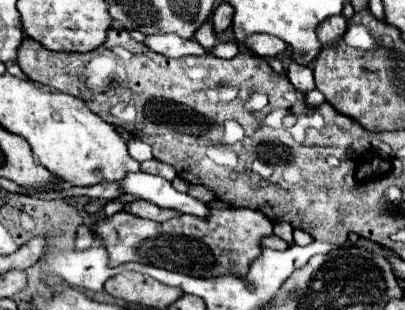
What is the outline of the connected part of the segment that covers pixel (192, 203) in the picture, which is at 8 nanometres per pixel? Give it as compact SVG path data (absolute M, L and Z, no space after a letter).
M127 173L117 181L123 195L133 195L143 201L149 201L161 209L173 209L181 213L191 213L197 217L205 217L209 207L187 193L179 193L173 189L169 181L149 173Z

